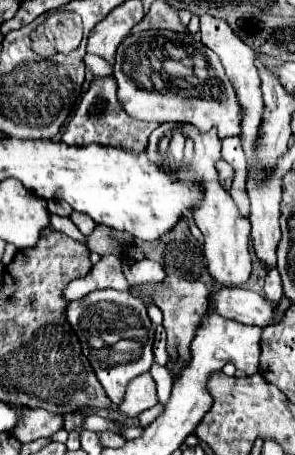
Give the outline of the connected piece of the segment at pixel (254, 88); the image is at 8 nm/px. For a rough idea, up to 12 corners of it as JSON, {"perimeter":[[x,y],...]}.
{"perimeter":[[201,18],[201,42],[223,62],[243,106],[241,144],[255,162],[263,114],[255,52],[225,20]]}

